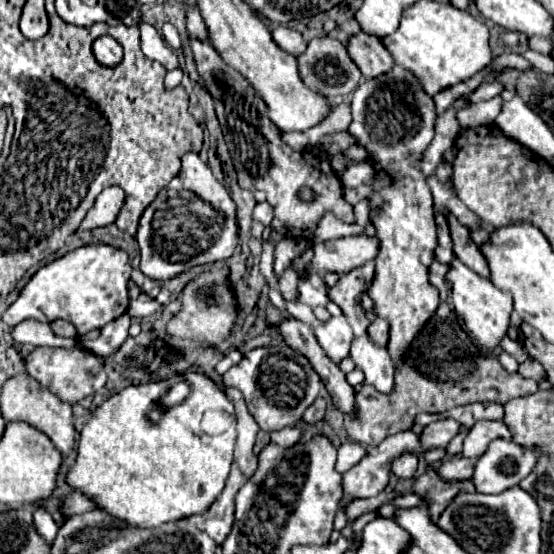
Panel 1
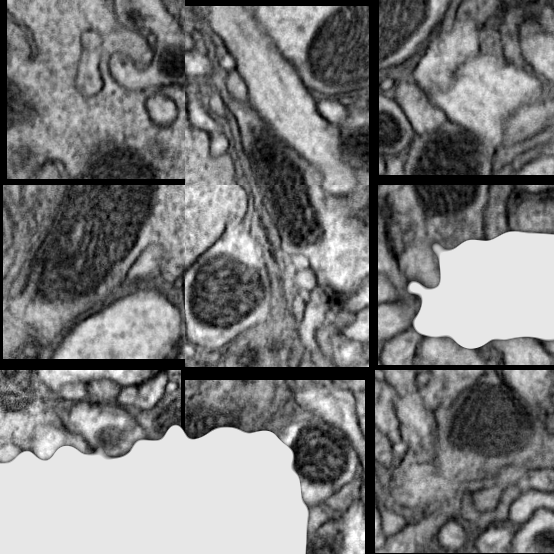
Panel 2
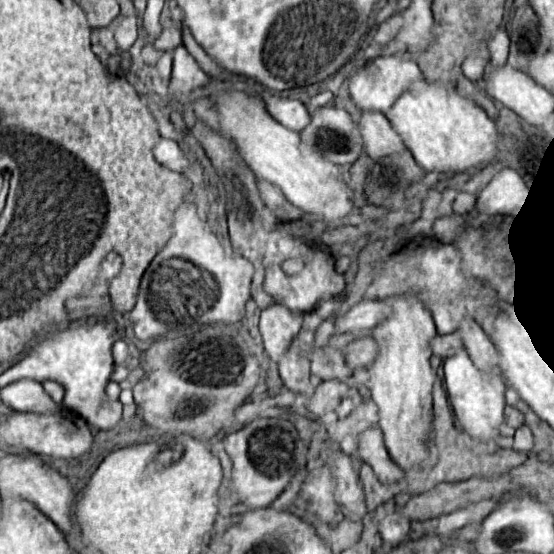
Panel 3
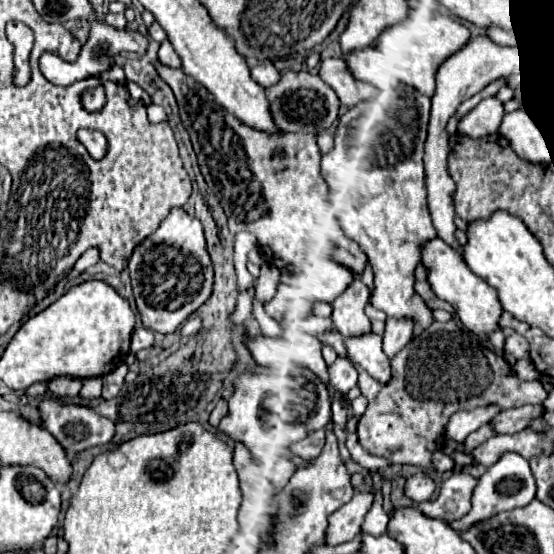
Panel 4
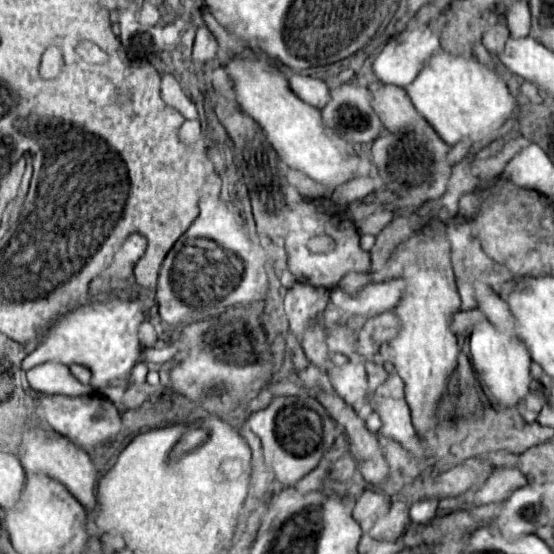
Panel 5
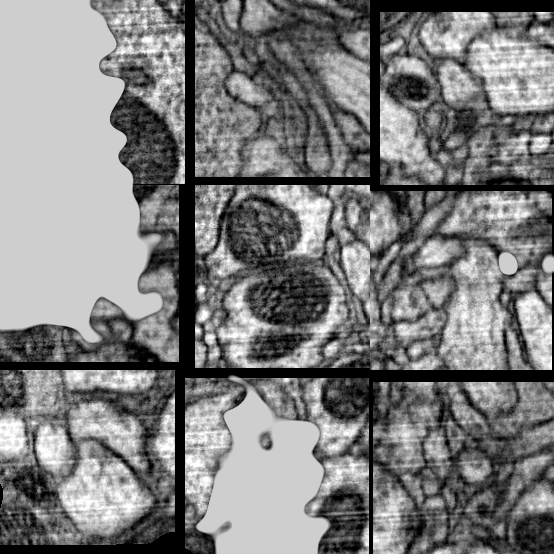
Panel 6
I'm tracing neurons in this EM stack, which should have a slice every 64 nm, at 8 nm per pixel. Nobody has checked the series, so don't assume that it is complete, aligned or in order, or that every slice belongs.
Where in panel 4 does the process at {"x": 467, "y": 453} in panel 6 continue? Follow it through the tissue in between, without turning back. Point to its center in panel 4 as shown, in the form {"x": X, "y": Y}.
{"x": 420, "y": 488}

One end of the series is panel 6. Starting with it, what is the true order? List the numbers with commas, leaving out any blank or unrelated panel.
6, 3, 5, 1, 2, 4

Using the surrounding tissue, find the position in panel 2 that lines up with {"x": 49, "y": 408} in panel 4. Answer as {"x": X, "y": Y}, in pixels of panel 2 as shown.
{"x": 87, "y": 413}

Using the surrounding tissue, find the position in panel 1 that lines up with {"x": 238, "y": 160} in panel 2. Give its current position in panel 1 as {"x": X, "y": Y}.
{"x": 193, "y": 89}

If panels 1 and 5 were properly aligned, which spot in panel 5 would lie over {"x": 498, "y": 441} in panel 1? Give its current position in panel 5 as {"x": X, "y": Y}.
{"x": 516, "y": 489}

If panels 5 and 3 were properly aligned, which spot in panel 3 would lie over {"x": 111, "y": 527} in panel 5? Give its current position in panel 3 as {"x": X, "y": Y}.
{"x": 82, "y": 546}

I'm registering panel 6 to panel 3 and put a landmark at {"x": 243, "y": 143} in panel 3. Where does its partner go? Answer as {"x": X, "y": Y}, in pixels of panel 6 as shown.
{"x": 317, "y": 74}

